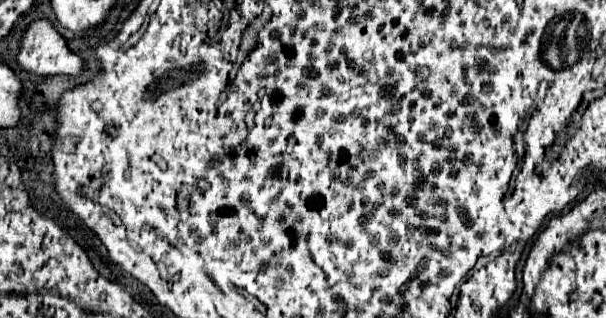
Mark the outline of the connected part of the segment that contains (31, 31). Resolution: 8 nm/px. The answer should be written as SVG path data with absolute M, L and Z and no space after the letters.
M46 19L34 21L22 35L18 63L36 75L80 75L84 71L82 57L66 47L64 39Z

